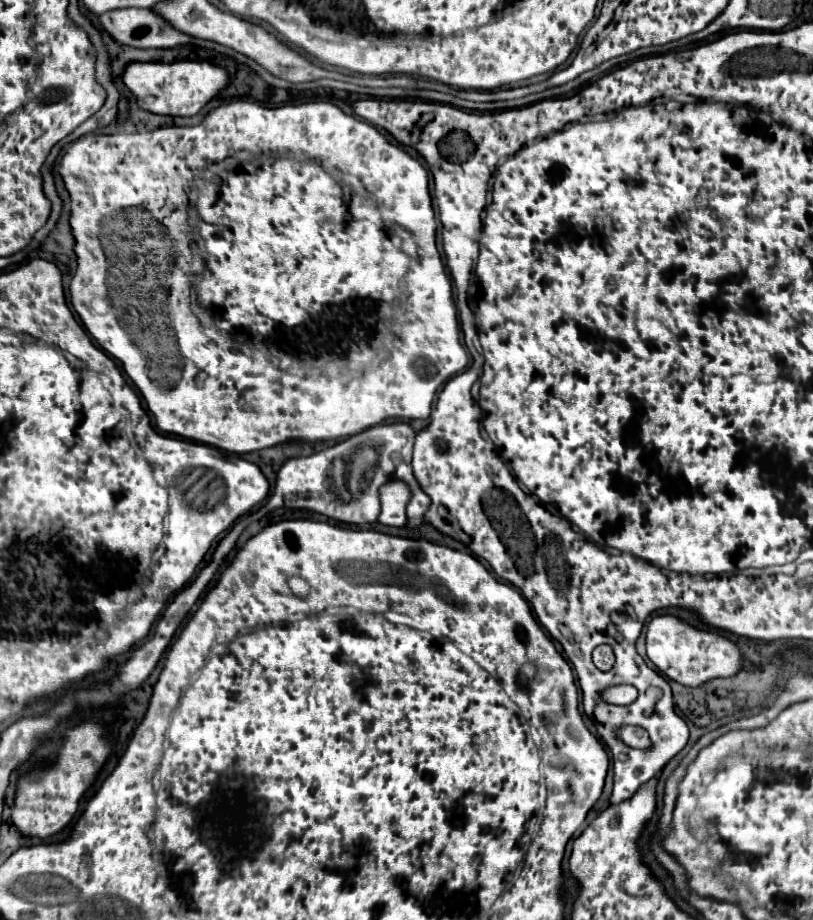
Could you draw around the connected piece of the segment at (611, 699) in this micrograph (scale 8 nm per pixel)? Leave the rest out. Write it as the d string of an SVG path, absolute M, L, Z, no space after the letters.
M616 685L616 687L610 687L602 693L602 697L608 701L608 703L632 703L636 699L636 689L632 685Z

